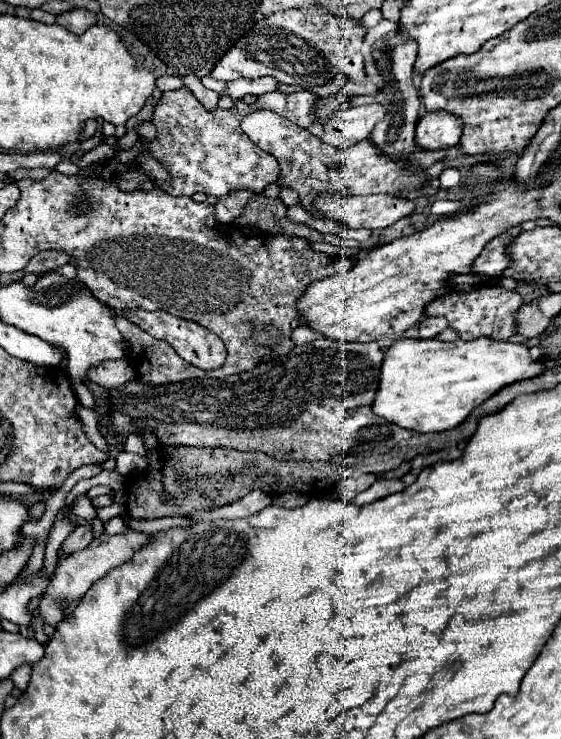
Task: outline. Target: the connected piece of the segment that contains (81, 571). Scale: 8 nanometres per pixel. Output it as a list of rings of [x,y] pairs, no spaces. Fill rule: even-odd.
[[[127,529],[125,533],[113,535],[113,537],[103,533],[91,543],[91,547],[85,547],[83,551],[77,551],[77,553],[71,553],[69,557],[65,557],[65,559],[59,559],[55,575],[51,579],[51,585],[45,591],[45,595],[41,599],[41,605],[39,605],[39,611],[45,619],[45,623],[51,625],[51,627],[57,627],[59,621],[63,619],[65,599],[67,599],[67,605],[75,599],[81,599],[95,581],[105,577],[113,567],[119,567],[121,563],[127,563],[133,557],[135,551],[149,545],[153,541],[151,537],[153,535],[145,535],[145,533],[139,533],[139,531],[133,531],[133,529]]]

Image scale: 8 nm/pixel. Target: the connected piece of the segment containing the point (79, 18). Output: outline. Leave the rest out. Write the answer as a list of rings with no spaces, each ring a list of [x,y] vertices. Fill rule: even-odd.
[[[71,9],[71,11],[59,13],[55,23],[65,27],[67,31],[71,31],[75,35],[83,35],[91,25],[97,23],[97,15],[87,11],[87,9]]]

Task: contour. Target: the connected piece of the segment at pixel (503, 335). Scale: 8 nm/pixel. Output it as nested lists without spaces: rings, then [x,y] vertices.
[[[453,285],[439,299],[427,305],[427,315],[443,315],[449,321],[449,327],[459,333],[461,339],[491,337],[497,341],[507,341],[517,333],[517,311],[523,305],[523,297],[501,285]]]

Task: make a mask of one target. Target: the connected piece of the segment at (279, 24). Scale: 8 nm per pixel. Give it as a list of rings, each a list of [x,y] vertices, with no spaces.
[[[321,7],[311,9],[287,9],[259,21],[239,43],[223,55],[223,59],[211,71],[213,79],[235,81],[239,77],[275,77],[285,85],[323,85],[335,79],[339,73],[347,73],[351,83],[363,83],[363,55],[361,39],[365,27],[359,21],[345,21],[337,15],[327,15]]]

